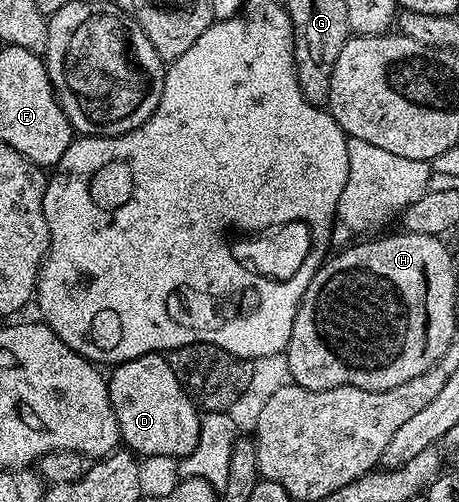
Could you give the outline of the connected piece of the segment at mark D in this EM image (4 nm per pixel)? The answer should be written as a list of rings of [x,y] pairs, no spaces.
[[[166,354],[142,355],[133,361],[116,363],[110,371],[106,376],[107,388],[113,413],[117,417],[119,438],[136,456],[164,455],[182,461],[189,453],[193,453],[199,436],[201,411],[187,396],[181,381],[177,381],[177,373],[173,373],[170,358]]]

